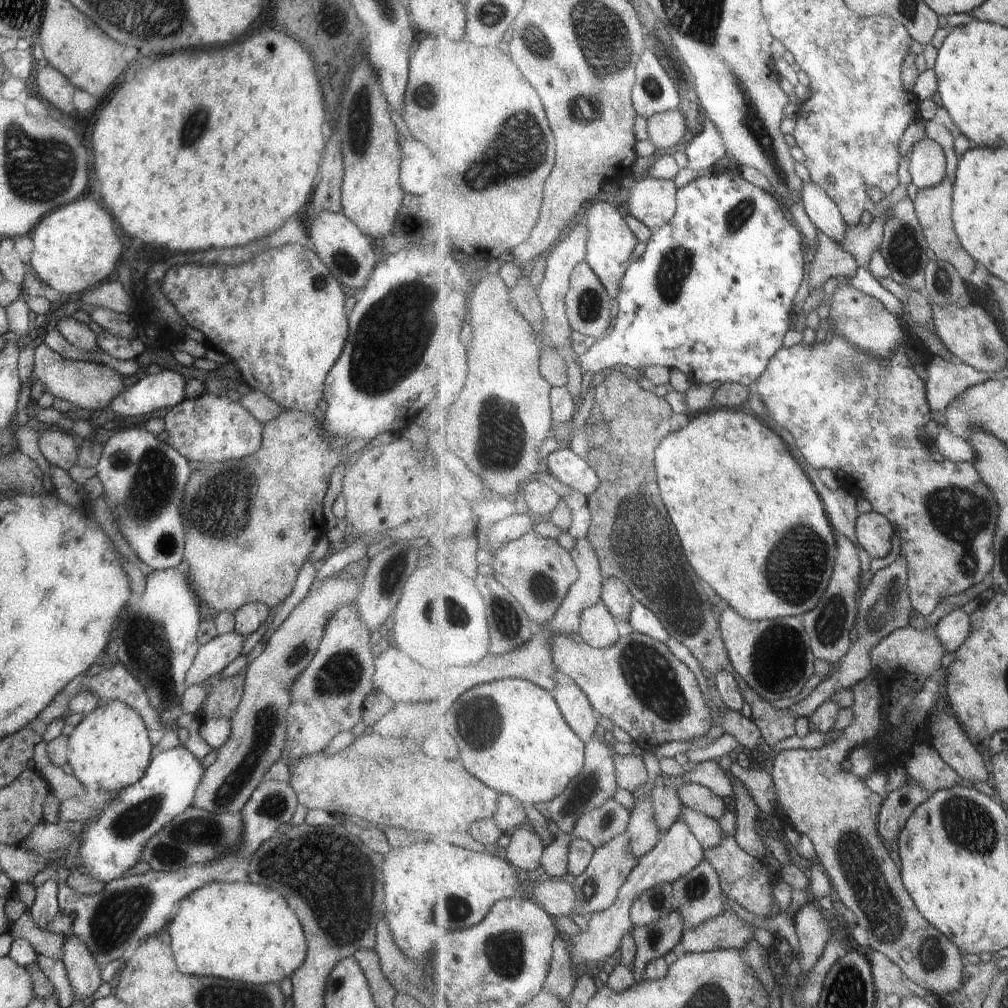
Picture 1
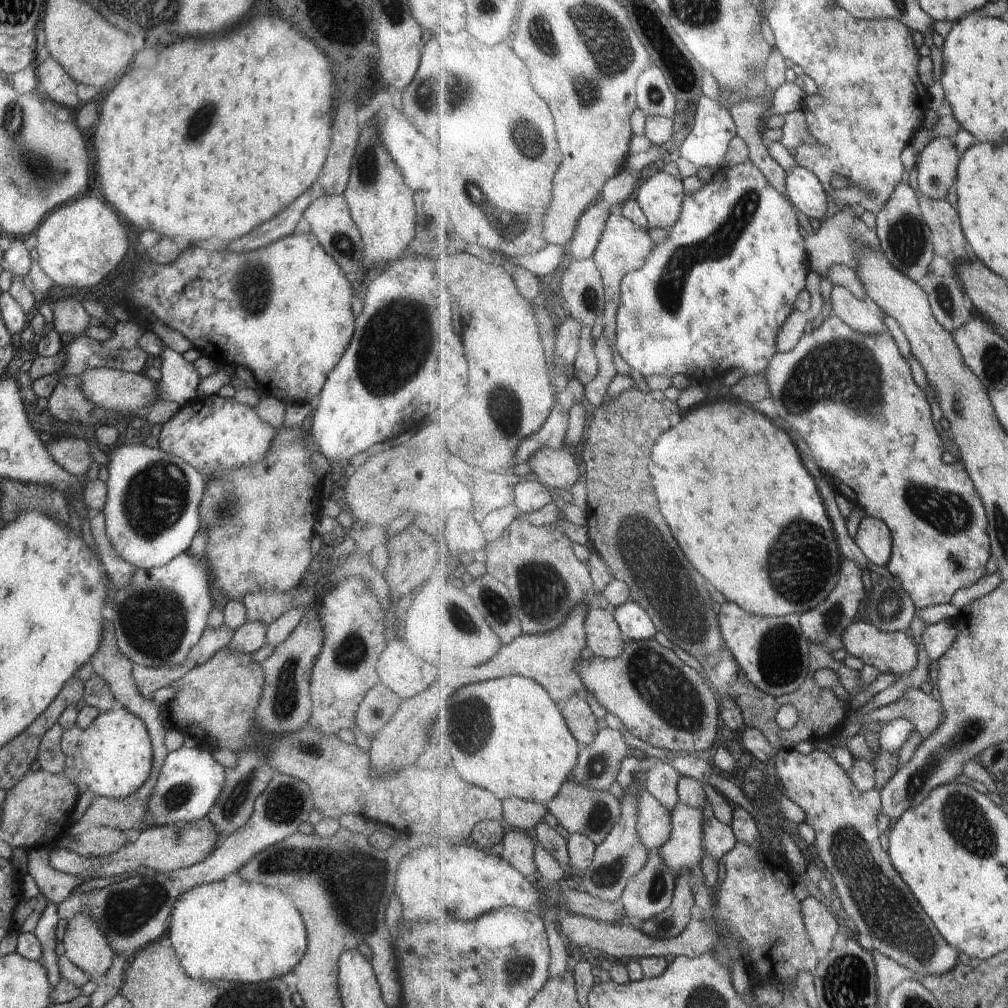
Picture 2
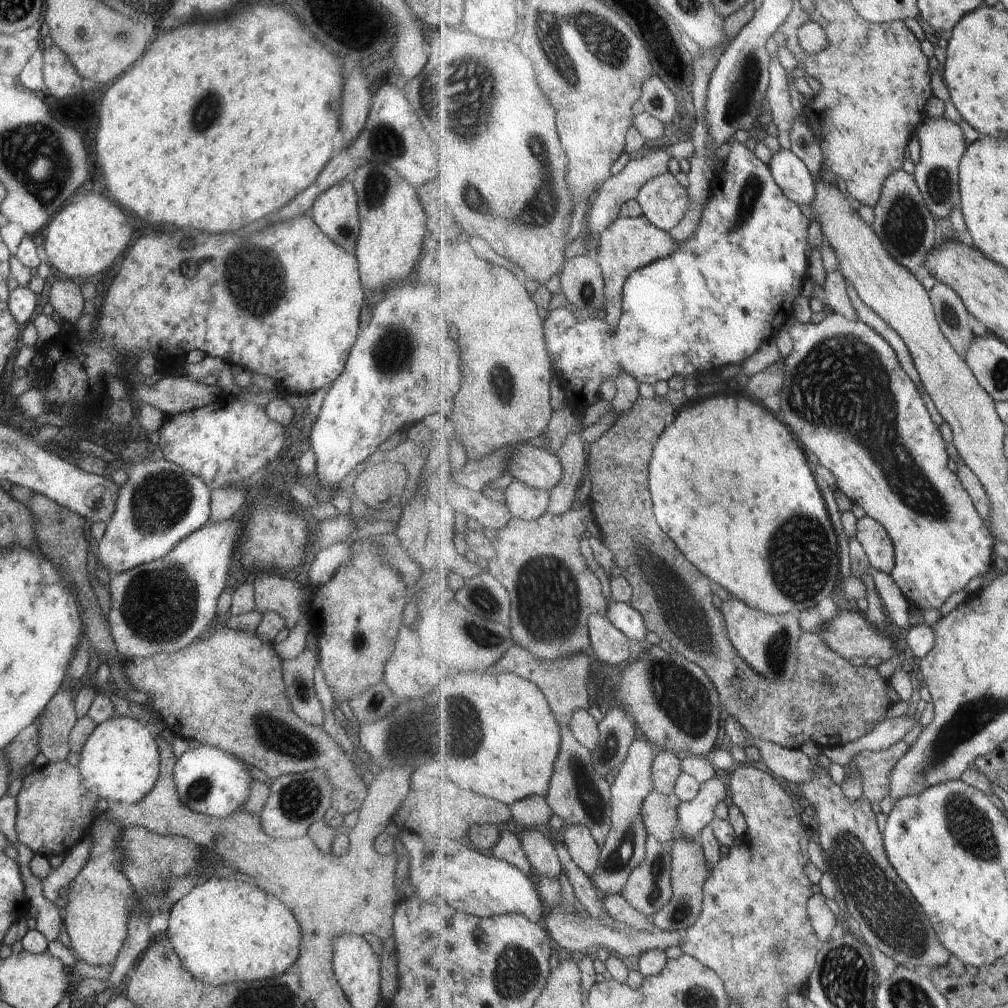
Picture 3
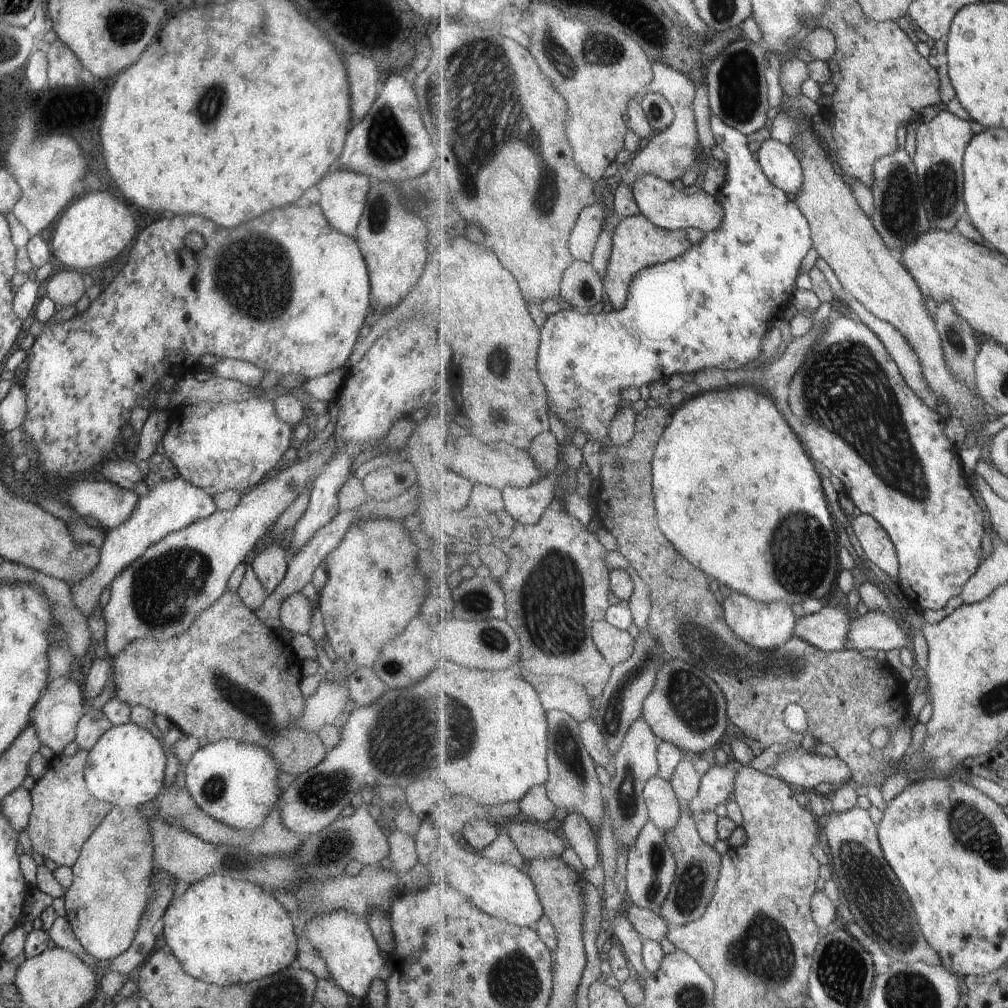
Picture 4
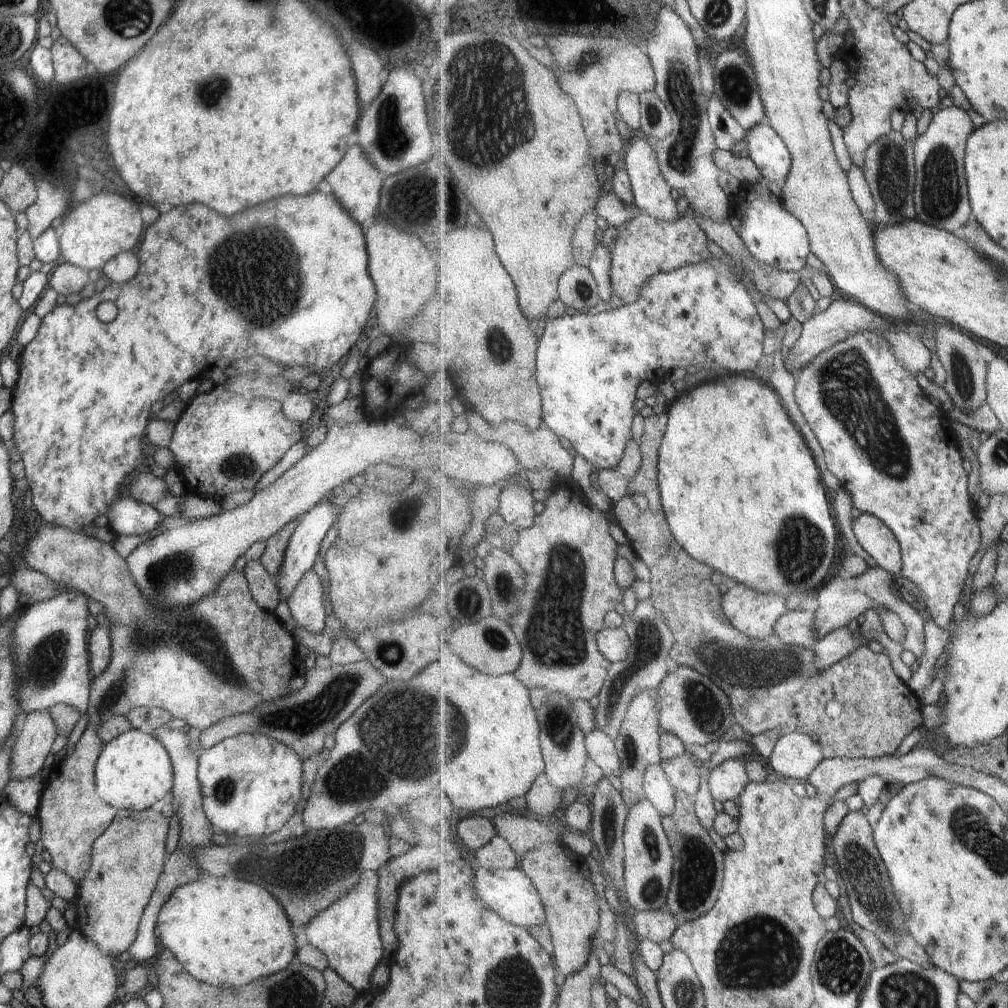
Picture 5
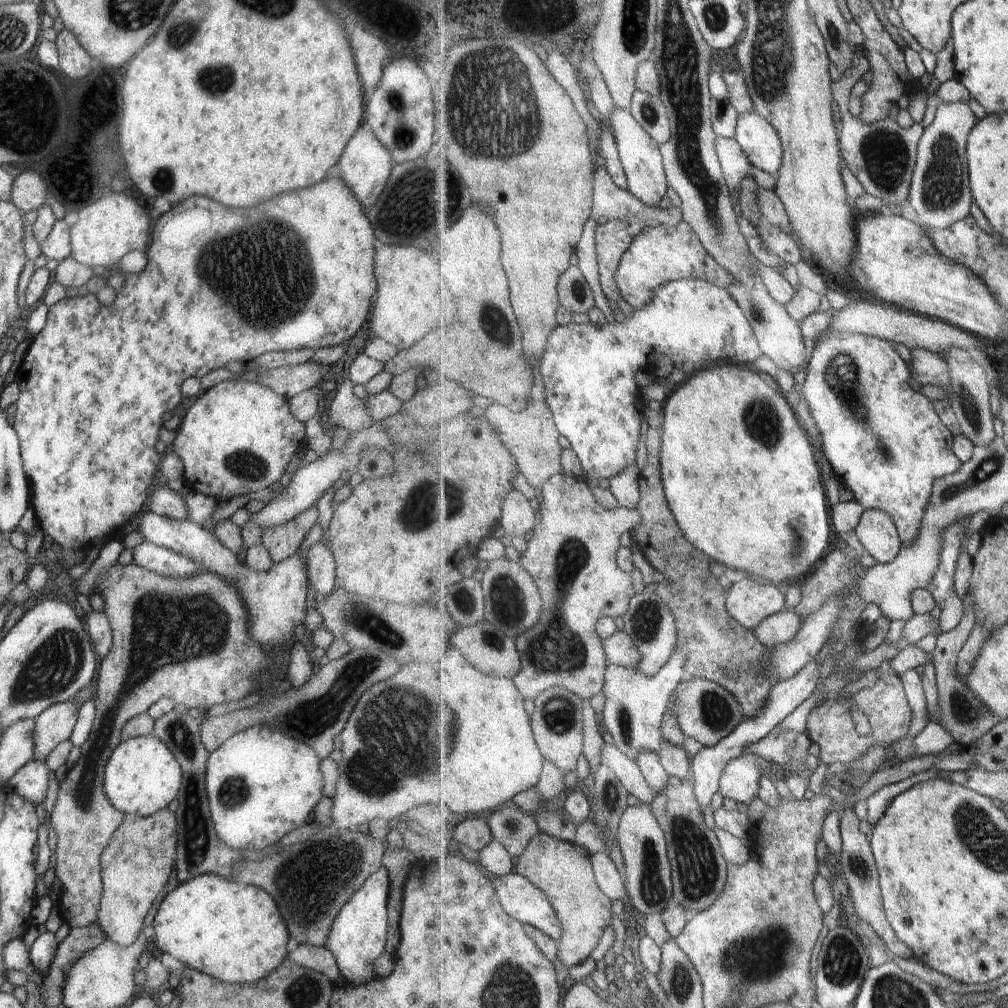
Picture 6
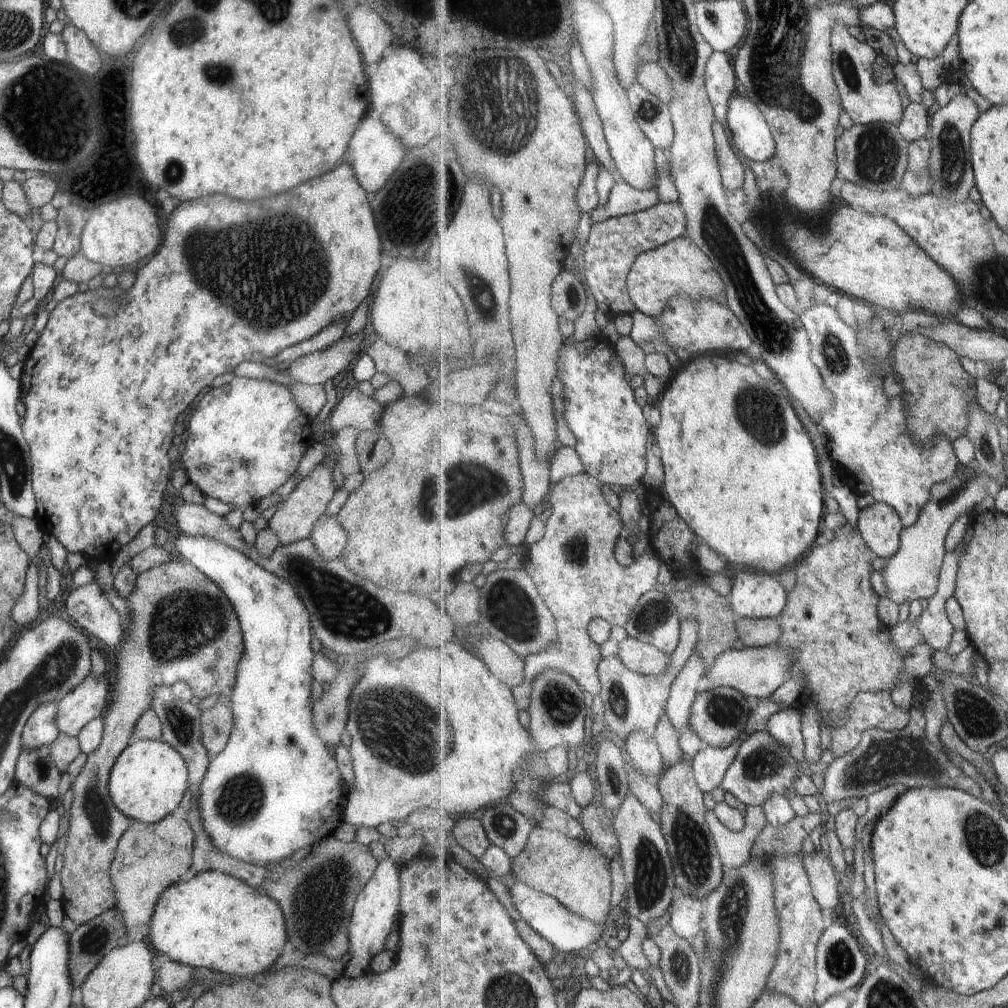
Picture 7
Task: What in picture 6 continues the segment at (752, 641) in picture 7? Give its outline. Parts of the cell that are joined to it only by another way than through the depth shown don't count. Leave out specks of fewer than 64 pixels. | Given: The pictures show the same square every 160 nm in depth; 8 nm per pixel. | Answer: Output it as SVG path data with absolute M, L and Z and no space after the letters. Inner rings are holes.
M786 609L767 618L754 632L765 646L774 649L798 636L803 624L804 619L799 614Z

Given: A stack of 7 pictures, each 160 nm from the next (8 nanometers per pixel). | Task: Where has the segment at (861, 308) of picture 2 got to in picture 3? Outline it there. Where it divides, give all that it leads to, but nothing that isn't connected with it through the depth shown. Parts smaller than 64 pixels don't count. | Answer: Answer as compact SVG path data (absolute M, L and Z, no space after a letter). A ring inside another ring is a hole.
M840 271L827 274L824 292L824 304L831 307L834 313L853 322L860 320L847 292L847 281Z

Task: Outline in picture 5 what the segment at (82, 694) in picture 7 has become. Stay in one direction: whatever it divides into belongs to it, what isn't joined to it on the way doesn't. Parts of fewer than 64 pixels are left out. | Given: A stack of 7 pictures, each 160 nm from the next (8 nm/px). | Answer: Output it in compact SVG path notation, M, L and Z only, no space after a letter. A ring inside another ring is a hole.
M47 709L22 715L20 732L11 749L9 779L24 779L38 773L57 736Z

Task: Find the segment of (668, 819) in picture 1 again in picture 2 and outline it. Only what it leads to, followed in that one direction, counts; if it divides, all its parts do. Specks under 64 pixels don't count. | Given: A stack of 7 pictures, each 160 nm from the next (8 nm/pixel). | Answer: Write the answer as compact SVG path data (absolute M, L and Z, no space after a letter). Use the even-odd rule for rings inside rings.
M661 761L646 772L644 781L647 790L656 796L669 812L673 812L680 801L678 784L681 777L672 764Z

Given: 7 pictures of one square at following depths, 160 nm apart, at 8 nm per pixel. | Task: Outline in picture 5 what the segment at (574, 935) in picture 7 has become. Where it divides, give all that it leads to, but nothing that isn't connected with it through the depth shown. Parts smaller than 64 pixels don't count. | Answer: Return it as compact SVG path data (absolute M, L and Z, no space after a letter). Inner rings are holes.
M476 866L476 887L487 904L505 920L530 929L547 924L546 908L534 881L521 869L488 869Z

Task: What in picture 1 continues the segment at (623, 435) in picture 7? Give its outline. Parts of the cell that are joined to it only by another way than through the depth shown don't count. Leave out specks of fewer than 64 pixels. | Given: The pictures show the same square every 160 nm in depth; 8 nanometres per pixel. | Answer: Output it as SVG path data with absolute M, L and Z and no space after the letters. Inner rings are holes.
M739 169L723 170L711 176L699 176L677 192L678 208L669 224L654 232L646 244L646 251L634 262L630 263L625 276L621 278L618 301L619 311L616 315L616 325L611 335L601 341L596 341L585 354L578 356L578 362L583 374L599 374L604 370L621 366L629 366L639 370L646 370L651 366L663 366L669 369L679 369L689 374L693 384L719 381L731 384L743 384L753 388L759 378L767 371L771 358L783 347L783 336L789 332L789 322L793 320L793 304L795 294L799 292L805 276L805 250L801 242L801 232L787 220L780 202L773 193L761 190L759 186L751 184L741 176Z

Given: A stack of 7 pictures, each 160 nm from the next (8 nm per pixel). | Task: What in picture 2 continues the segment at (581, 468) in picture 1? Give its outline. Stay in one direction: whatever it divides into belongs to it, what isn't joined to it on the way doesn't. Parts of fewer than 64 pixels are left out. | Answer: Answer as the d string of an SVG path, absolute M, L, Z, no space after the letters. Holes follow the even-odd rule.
M542 448L529 460L531 476L555 494L566 492L579 480L579 464L567 448Z

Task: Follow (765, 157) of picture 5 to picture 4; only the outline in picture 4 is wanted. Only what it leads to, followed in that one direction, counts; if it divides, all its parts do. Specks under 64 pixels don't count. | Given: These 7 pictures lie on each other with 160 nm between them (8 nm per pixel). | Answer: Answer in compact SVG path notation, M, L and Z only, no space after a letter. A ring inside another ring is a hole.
M771 136L760 144L757 152L760 167L776 187L791 194L797 194L801 190L804 170L791 146Z

